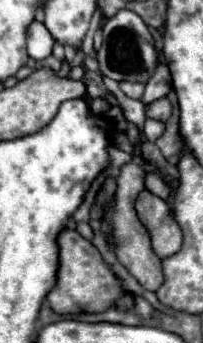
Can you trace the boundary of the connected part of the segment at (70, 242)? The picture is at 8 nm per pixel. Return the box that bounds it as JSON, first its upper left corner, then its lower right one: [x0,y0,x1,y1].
[47,228,133,314]

